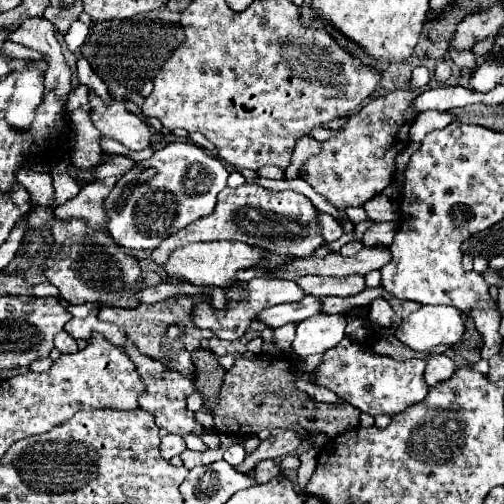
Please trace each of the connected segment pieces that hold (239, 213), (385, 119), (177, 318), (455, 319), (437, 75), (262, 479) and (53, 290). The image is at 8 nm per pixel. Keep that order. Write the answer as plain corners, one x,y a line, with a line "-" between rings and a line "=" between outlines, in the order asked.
244,183
236,189
226,187
222,193
218,193
214,213
196,219
184,231
178,231
172,237
164,239
160,247
148,255
148,259
162,265
166,263
166,257
170,257
170,251
174,251
176,247
184,247
196,241
218,241
218,239
244,241
276,255
294,255
294,257
308,257
316,247
322,245
322,237
318,235
318,225
316,225
316,209
308,197
296,191
270,191
260,185
=
398,89
370,101
346,121
338,137
322,141
322,151
300,167
300,177
340,213
344,213
346,207
362,207
394,179
394,157
408,145
408,129
416,119
410,103
418,93
420,91
=
182,297
178,301
166,299
166,301
152,303
152,305
140,303
134,309
100,307
98,319
122,327
122,331
130,335
130,341
138,347
138,351
142,351
142,355
158,359
160,363
166,363
166,367
174,367
174,371
182,371
182,375
192,375
194,373
192,353
202,345
202,341
210,339
214,333
206,329
198,329
190,321
190,309
192,309
190,299
=
422,305
400,323
400,341
420,353
440,345
456,345
464,339
464,333
464,313
446,305
=
438,61
438,65
436,65
436,71
434,71
434,79
436,79
436,81
440,81
440,83
444,85
444,83
448,83
450,75
452,75
452,69
450,69
450,65
448,65
446,61
=
264,459
262,463
258,463
258,467
254,467
254,477
256,477
256,483
266,483
270,481
272,477
280,477
282,473
278,471
276,463
272,459
=
48,281
34,285
32,290
33,297
51,297
59,295
59,290

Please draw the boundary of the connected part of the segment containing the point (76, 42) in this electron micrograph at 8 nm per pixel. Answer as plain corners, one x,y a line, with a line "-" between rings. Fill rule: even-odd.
80,20
72,22
64,39
70,51
75,52
90,35
90,26
83,24

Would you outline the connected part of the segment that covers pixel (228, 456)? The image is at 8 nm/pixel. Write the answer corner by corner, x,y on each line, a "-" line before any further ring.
236,443
236,445
232,445
230,449
226,449
224,451
224,461
228,461
230,465
238,465
238,463
242,463
242,459
246,457
246,451
244,451
244,447
240,445
240,443

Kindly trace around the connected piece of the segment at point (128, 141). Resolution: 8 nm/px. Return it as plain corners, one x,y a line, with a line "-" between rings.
88,91
90,121
106,139
116,139
126,149
140,151
150,147
150,125
126,109
124,99
112,99
106,103
100,95

